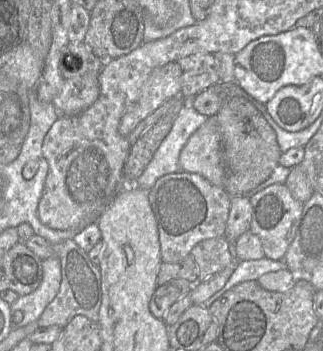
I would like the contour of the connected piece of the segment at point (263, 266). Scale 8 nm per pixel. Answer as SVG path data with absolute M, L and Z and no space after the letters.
M266 257L259 260L240 261L224 287L211 296L206 303L202 305L209 307L215 300L234 286L246 281L257 281L266 273L275 272L285 268L287 268L287 265L284 260L271 260Z

